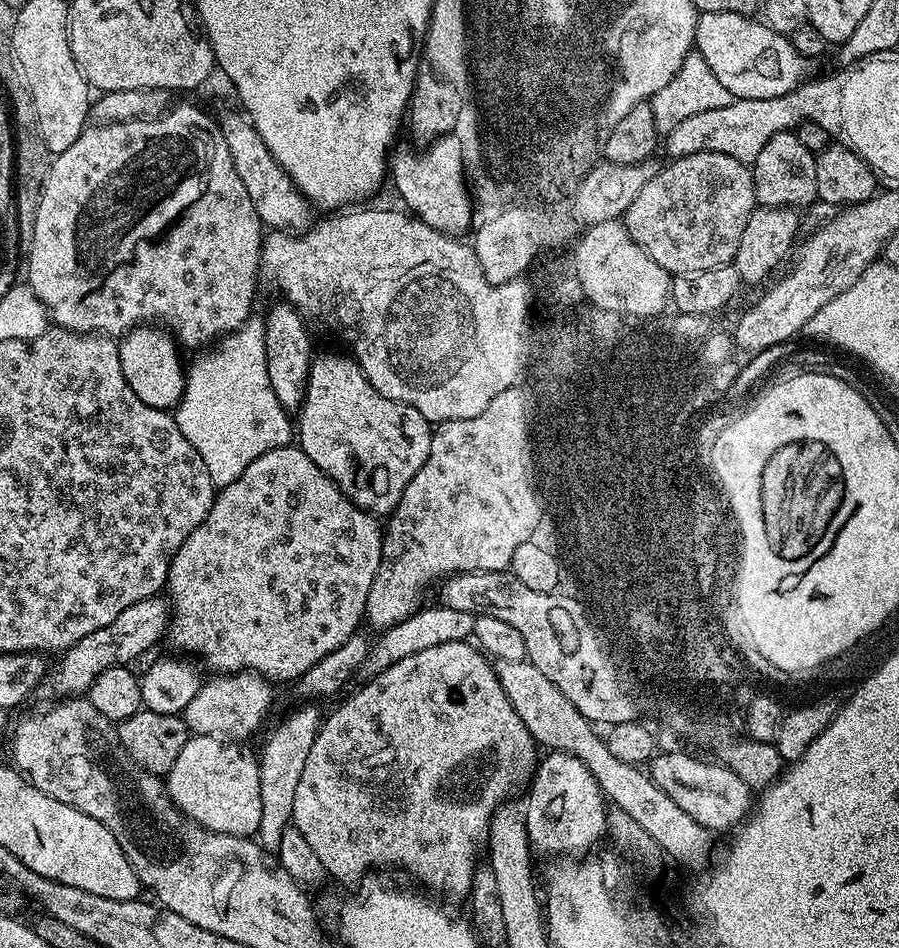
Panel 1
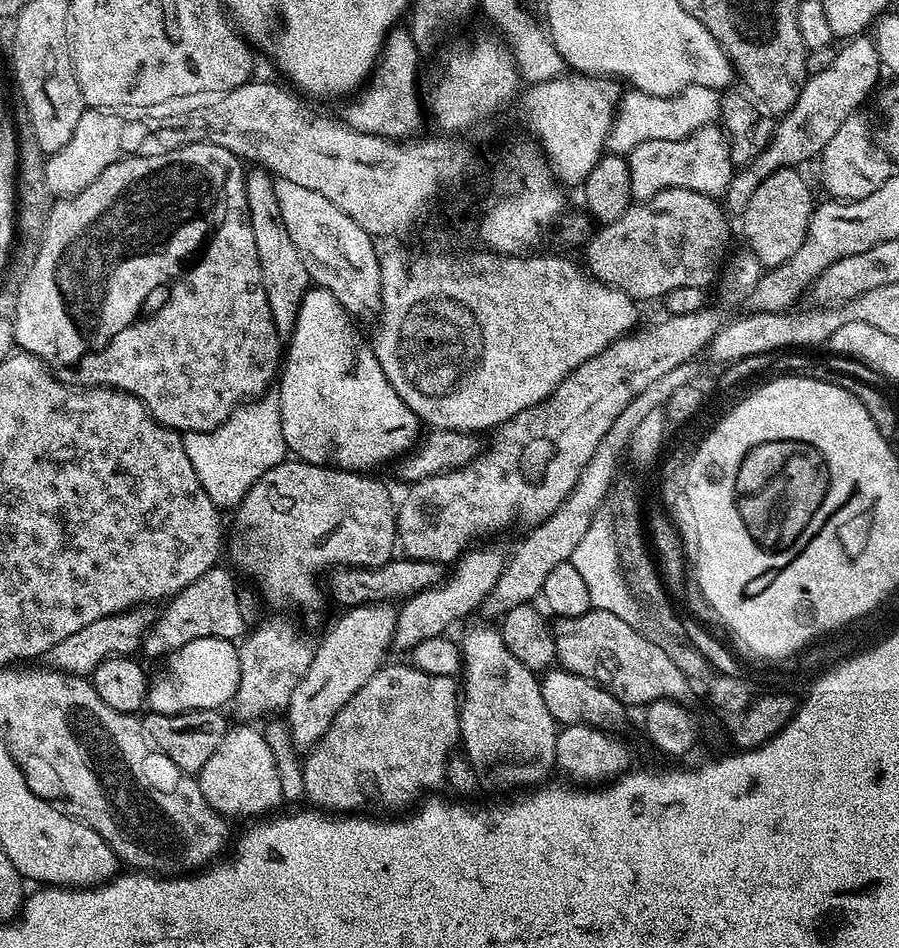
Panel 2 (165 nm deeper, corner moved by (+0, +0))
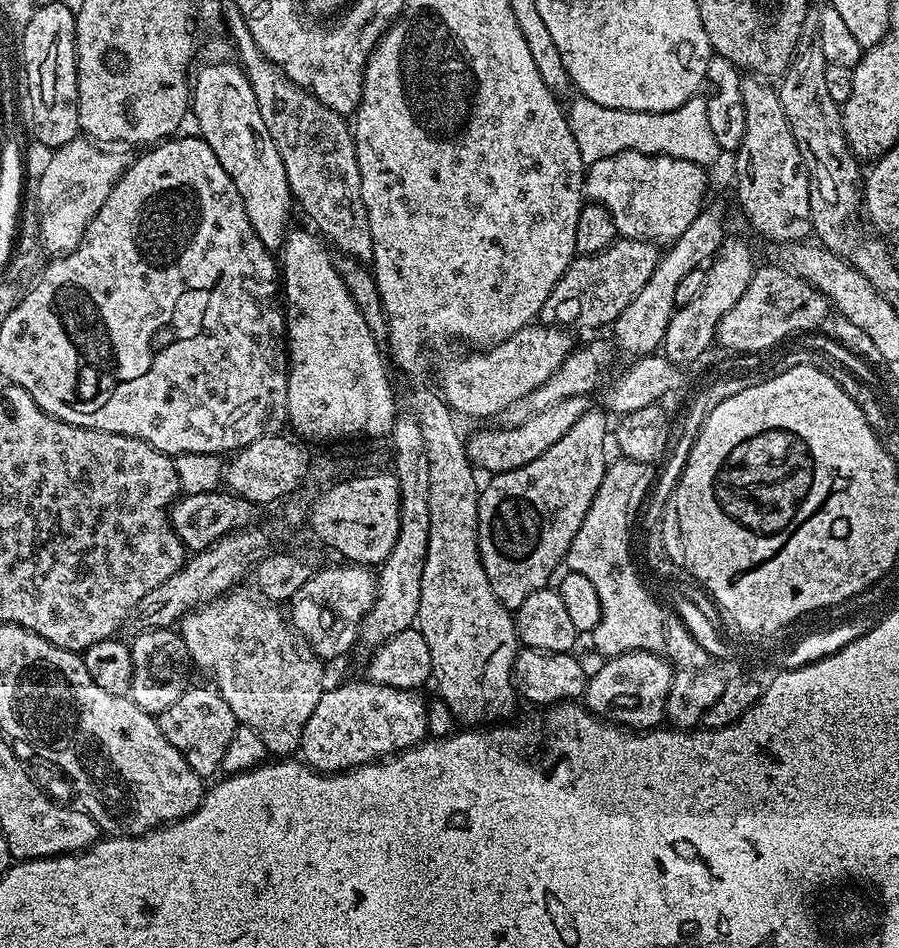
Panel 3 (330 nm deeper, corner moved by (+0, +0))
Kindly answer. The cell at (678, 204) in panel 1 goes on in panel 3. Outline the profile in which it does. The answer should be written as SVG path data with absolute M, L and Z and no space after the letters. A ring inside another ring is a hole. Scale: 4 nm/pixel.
M617 238L609 248L598 254L577 255L554 290L550 290L550 298L546 298L540 311L539 323L565 330L615 324L618 314L622 314L622 310L626 310L626 306L630 306L630 302L634 302L634 297L642 291L642 286L650 282L650 274L654 274L661 255L661 249L647 240L623 238Z

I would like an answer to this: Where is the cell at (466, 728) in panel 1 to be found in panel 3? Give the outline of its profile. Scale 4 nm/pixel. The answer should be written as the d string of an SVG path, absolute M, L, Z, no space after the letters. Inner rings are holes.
M371 682L329 687L302 730L299 755L317 772L335 774L373 763L421 744L428 736L427 703L421 693Z

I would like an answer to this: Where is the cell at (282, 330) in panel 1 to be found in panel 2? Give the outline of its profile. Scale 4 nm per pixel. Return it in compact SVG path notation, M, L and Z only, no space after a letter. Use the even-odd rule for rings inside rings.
M260 166L253 167L244 177L246 186L246 206L250 218L250 230L254 230L254 246L258 249L258 262L262 270L262 286L274 318L274 326L281 338L291 337L302 298L310 287L306 262L298 254L298 246L286 231L286 222L282 222L282 210L278 210L276 180L271 172Z

